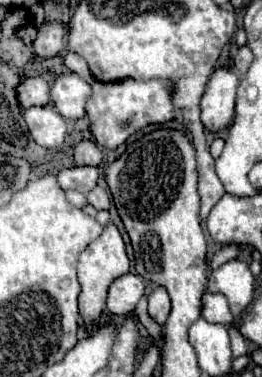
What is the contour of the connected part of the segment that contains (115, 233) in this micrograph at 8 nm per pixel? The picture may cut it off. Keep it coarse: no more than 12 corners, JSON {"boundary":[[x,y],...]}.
{"boundary":[[113,223],[79,257],[79,311],[101,317],[111,281],[129,273]]}

